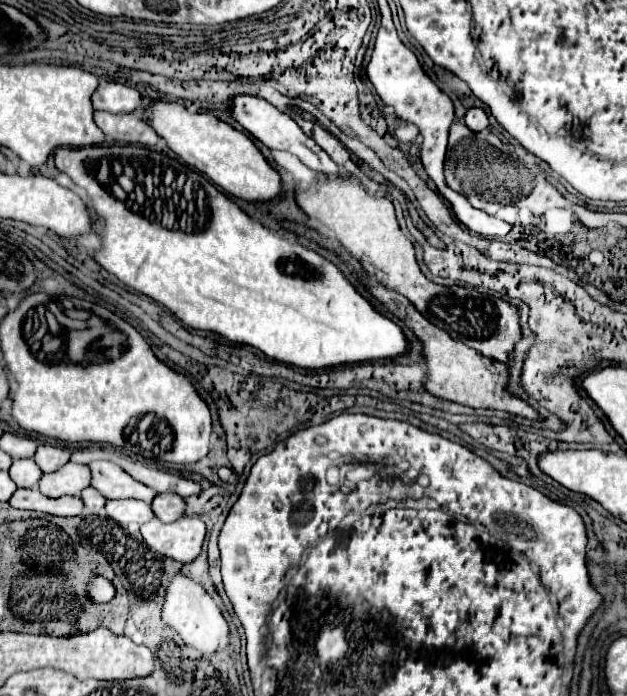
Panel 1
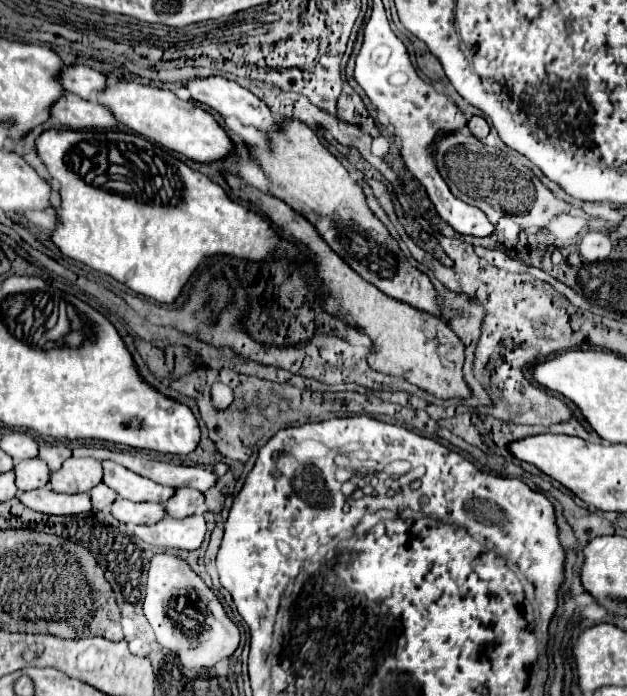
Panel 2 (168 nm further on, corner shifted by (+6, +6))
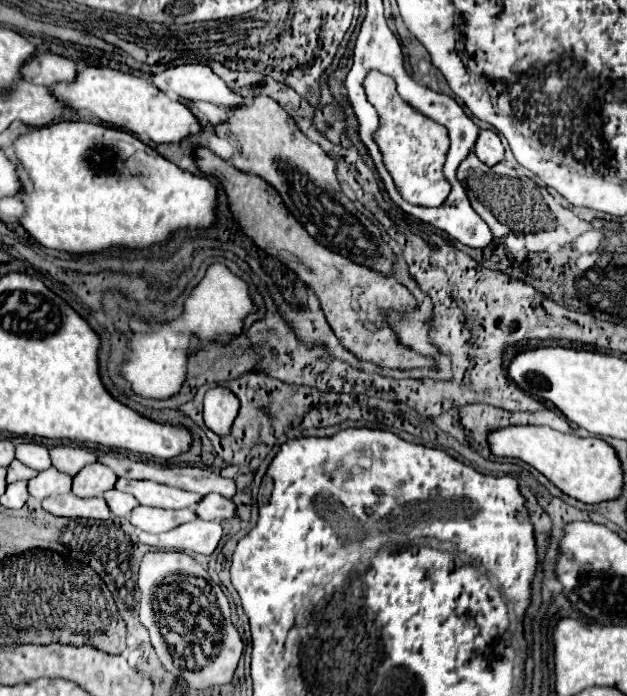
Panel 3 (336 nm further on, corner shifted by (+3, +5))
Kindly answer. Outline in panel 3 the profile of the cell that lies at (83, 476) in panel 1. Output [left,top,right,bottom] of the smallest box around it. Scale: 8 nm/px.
[72,463,116,497]

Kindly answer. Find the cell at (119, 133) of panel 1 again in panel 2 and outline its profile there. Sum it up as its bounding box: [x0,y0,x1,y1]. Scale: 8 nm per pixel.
[51,94,123,130]

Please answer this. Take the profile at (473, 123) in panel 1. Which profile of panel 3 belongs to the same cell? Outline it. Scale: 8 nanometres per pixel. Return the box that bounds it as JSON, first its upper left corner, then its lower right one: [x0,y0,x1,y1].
[476,131,504,167]

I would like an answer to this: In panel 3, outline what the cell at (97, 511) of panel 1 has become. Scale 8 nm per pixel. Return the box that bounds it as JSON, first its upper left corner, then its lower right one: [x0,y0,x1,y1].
[104,489,140,517]

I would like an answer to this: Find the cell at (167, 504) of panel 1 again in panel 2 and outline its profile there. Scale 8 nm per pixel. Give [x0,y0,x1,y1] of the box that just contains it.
[165,488,203,518]

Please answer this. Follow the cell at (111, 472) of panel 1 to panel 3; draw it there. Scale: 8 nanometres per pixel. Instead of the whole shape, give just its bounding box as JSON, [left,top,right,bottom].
[116,479,202,509]

